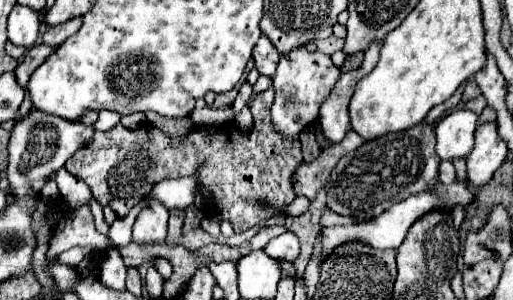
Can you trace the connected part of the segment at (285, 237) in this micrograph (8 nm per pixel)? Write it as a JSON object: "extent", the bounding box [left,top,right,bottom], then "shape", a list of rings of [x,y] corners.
{"extent":[263,232,299,262],"shape":[[[285,232],[281,234],[279,238],[273,238],[265,248],[263,252],[267,256],[275,256],[275,258],[283,258],[287,262],[295,262],[297,256],[299,256],[299,238],[293,234],[293,232]]]}

